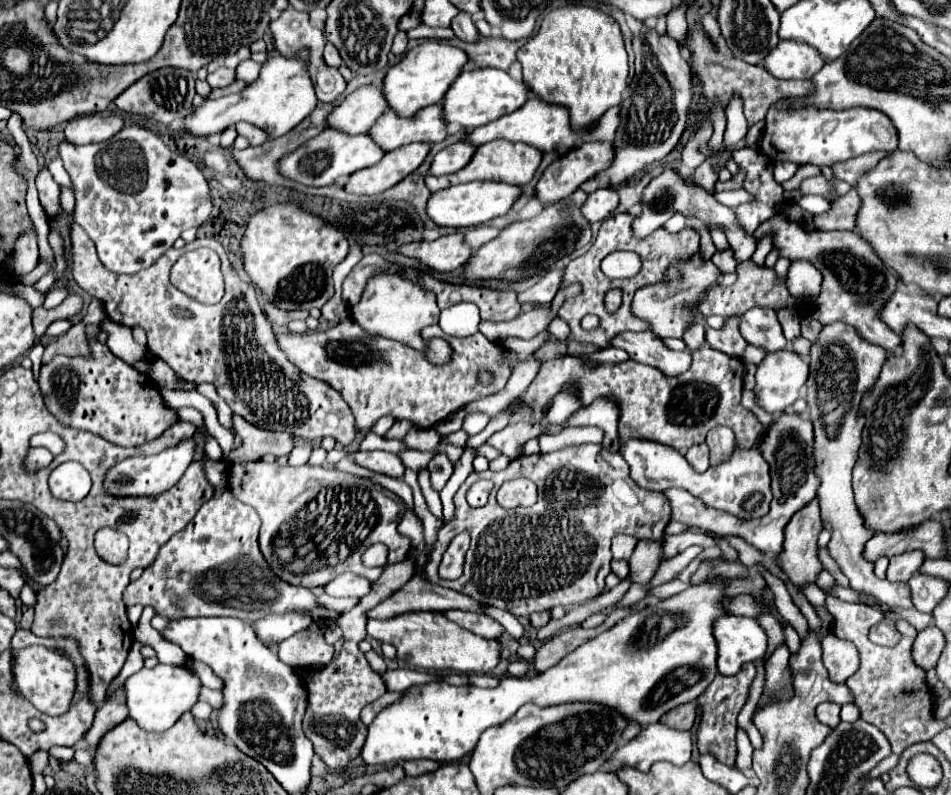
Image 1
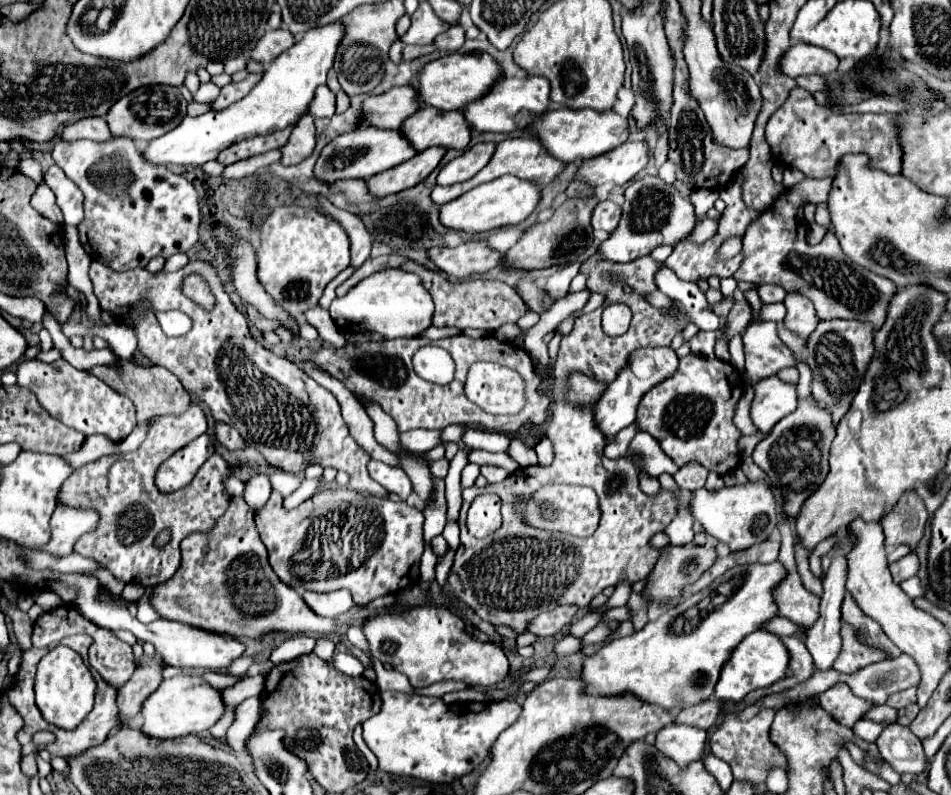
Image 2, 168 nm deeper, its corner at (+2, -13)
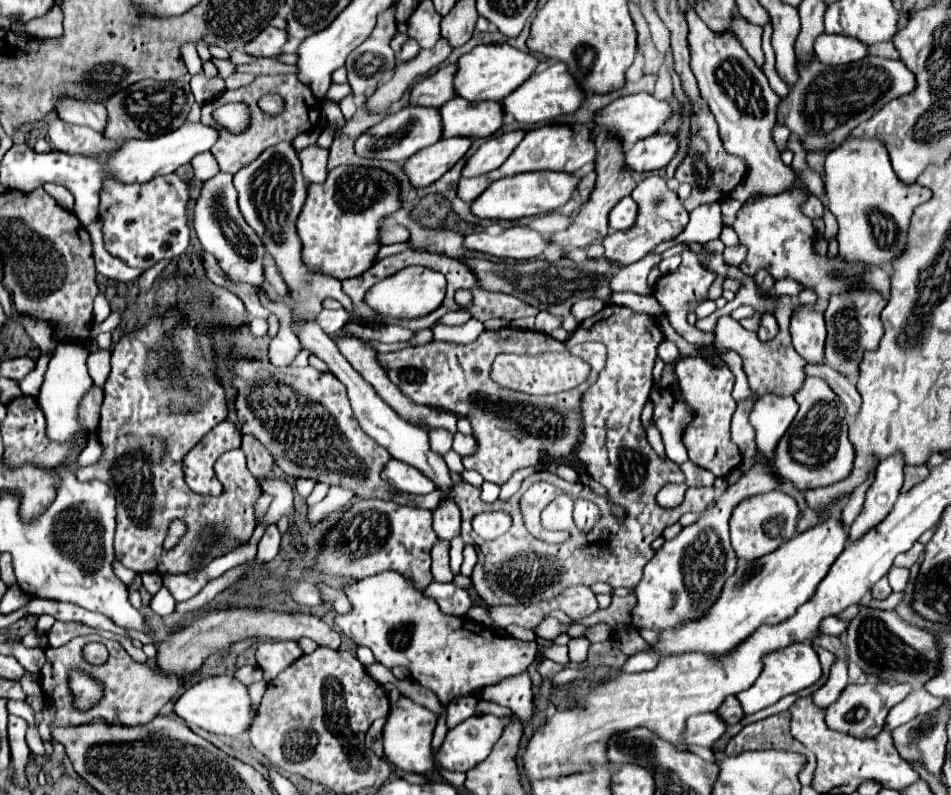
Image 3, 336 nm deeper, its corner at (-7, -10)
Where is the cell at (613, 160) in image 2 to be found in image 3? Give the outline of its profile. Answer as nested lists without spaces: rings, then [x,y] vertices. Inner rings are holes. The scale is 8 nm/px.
[[[653,134],[639,140],[633,148],[625,150],[625,164],[633,172],[651,172],[669,164],[677,152],[677,138],[673,134]]]

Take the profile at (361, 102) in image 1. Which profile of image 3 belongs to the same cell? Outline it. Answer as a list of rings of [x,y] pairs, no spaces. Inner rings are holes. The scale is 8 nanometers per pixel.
[[[455,64],[439,68],[435,74],[425,76],[411,88],[409,104],[423,108],[439,108],[453,98],[453,72]]]

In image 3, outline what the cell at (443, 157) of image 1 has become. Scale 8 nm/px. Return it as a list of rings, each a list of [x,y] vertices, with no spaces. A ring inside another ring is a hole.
[[[515,130],[515,132],[505,132],[505,134],[489,138],[467,160],[467,164],[461,170],[461,176],[463,178],[481,176],[481,174],[487,174],[499,168],[509,158],[509,154],[515,150],[515,146],[523,140],[523,136],[525,136],[525,130]]]

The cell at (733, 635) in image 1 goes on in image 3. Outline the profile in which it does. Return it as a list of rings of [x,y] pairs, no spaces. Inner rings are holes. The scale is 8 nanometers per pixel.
[[[795,642],[785,648],[777,648],[773,652],[767,652],[763,658],[761,676],[755,680],[755,684],[751,688],[739,692],[737,700],[741,702],[745,714],[753,714],[765,706],[775,704],[785,694],[793,694],[793,692],[799,692],[799,690],[815,684],[819,680],[819,676],[821,676],[821,666],[819,666],[819,658],[817,658],[815,650],[811,648],[811,644]]]

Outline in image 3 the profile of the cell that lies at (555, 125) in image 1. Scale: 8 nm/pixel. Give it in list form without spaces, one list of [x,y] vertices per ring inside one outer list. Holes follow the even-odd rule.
[[[647,92],[633,94],[633,96],[621,96],[595,114],[595,120],[593,120],[595,128],[591,132],[591,140],[595,142],[599,136],[599,130],[603,130],[607,136],[617,138],[625,150],[629,150],[637,140],[643,140],[647,136],[657,134],[661,130],[661,126],[665,124],[665,120],[669,118],[669,114],[671,114],[671,106],[667,102],[653,98]]]

